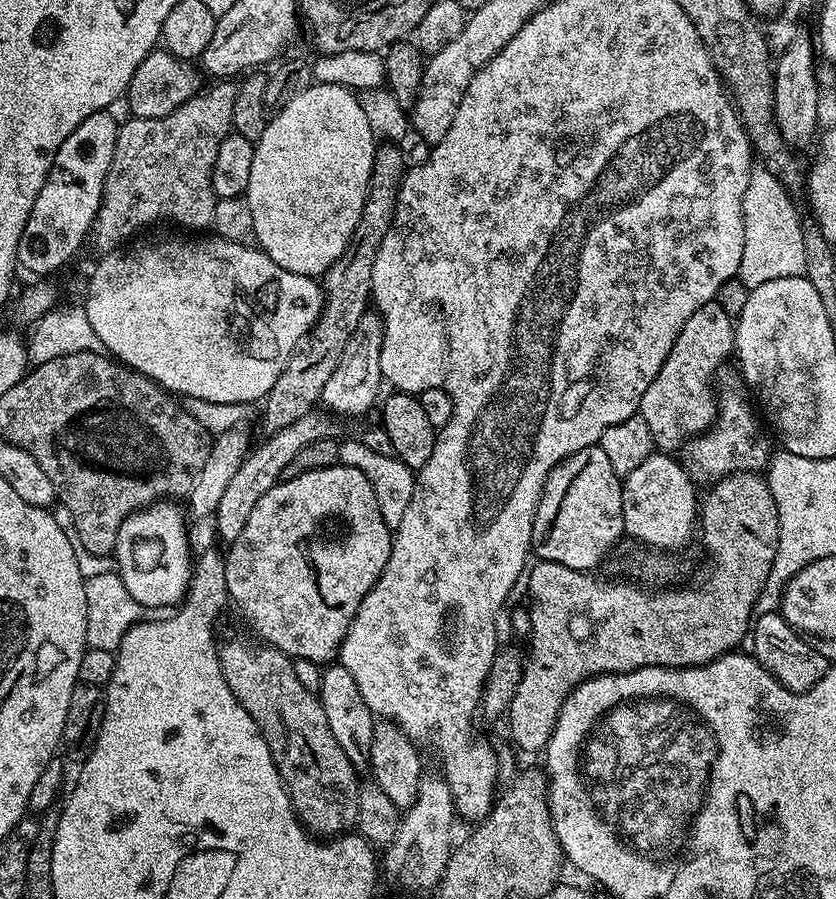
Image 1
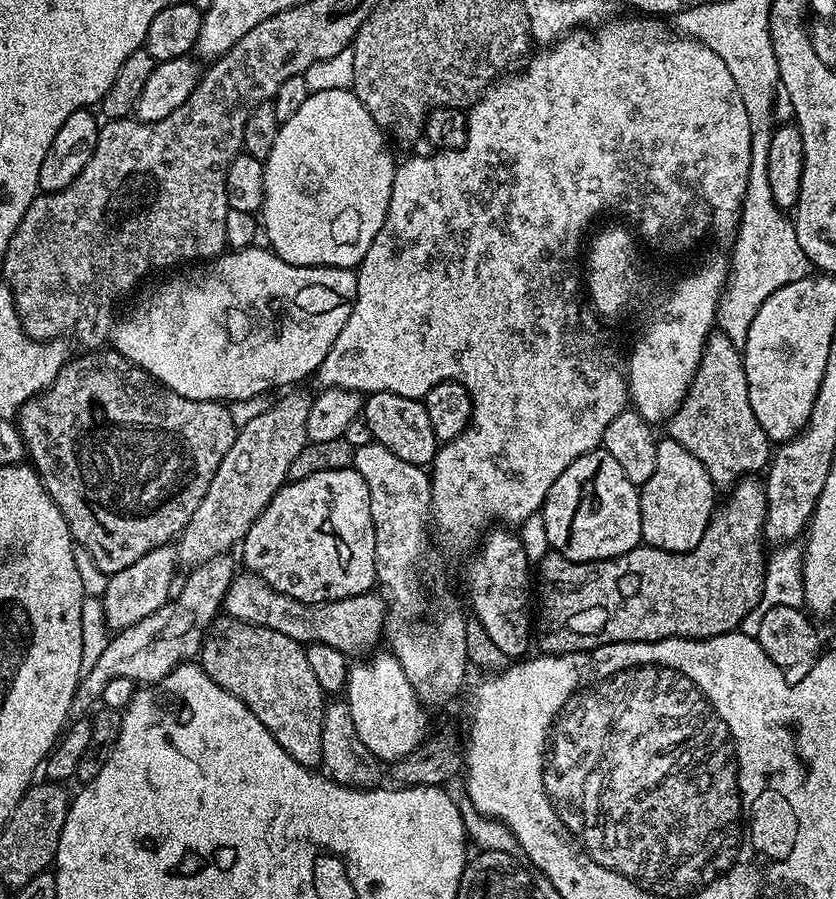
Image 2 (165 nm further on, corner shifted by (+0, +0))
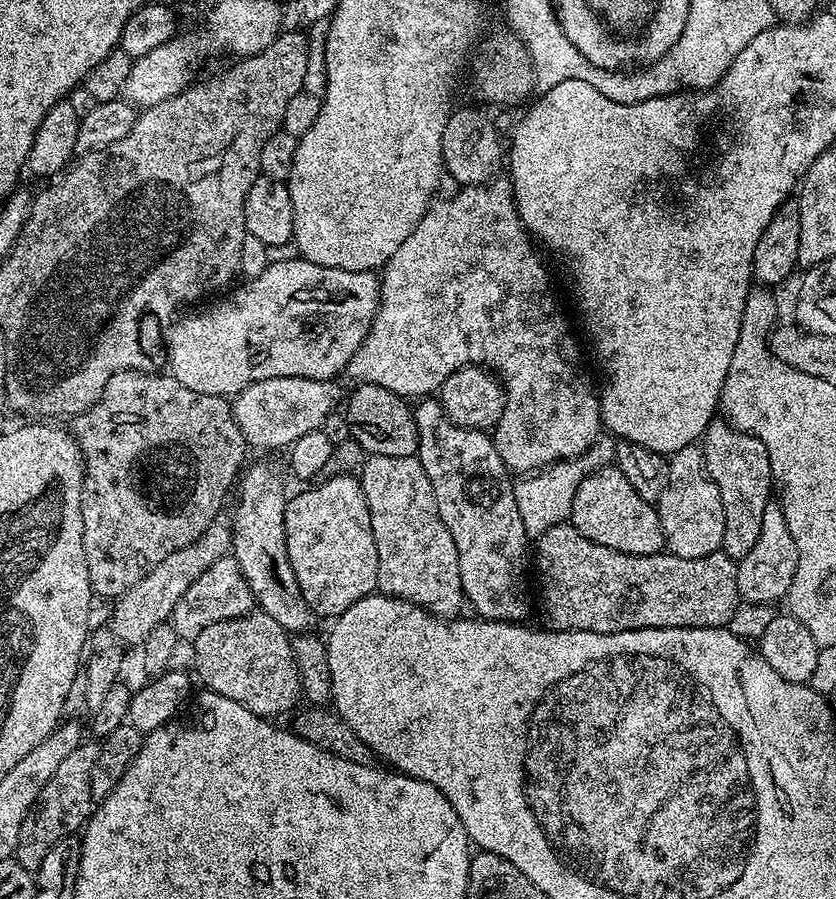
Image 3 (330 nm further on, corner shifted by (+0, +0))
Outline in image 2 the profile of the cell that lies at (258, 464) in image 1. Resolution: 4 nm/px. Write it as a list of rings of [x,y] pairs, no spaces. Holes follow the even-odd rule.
[[[224,553],[195,565],[185,575],[184,589],[179,598],[168,600],[138,623],[117,631],[109,639],[93,669],[81,677],[71,700],[70,714],[76,718],[85,717],[89,713],[87,711],[99,703],[107,682],[113,678],[130,678],[134,684],[157,684],[177,665],[195,659],[236,575],[233,558],[231,553]]]

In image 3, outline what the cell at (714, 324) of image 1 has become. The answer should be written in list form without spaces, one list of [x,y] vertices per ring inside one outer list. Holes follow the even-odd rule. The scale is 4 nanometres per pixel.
[[[724,418],[713,419],[708,424],[702,435],[702,451],[704,469],[718,486],[718,494],[722,498],[722,550],[730,559],[739,562],[746,554],[750,554],[750,546],[754,546],[756,536],[763,527],[764,516],[756,512],[755,504],[760,500],[760,491],[768,487],[771,489],[774,484],[770,454],[758,437],[751,436],[748,432],[739,432]]]

